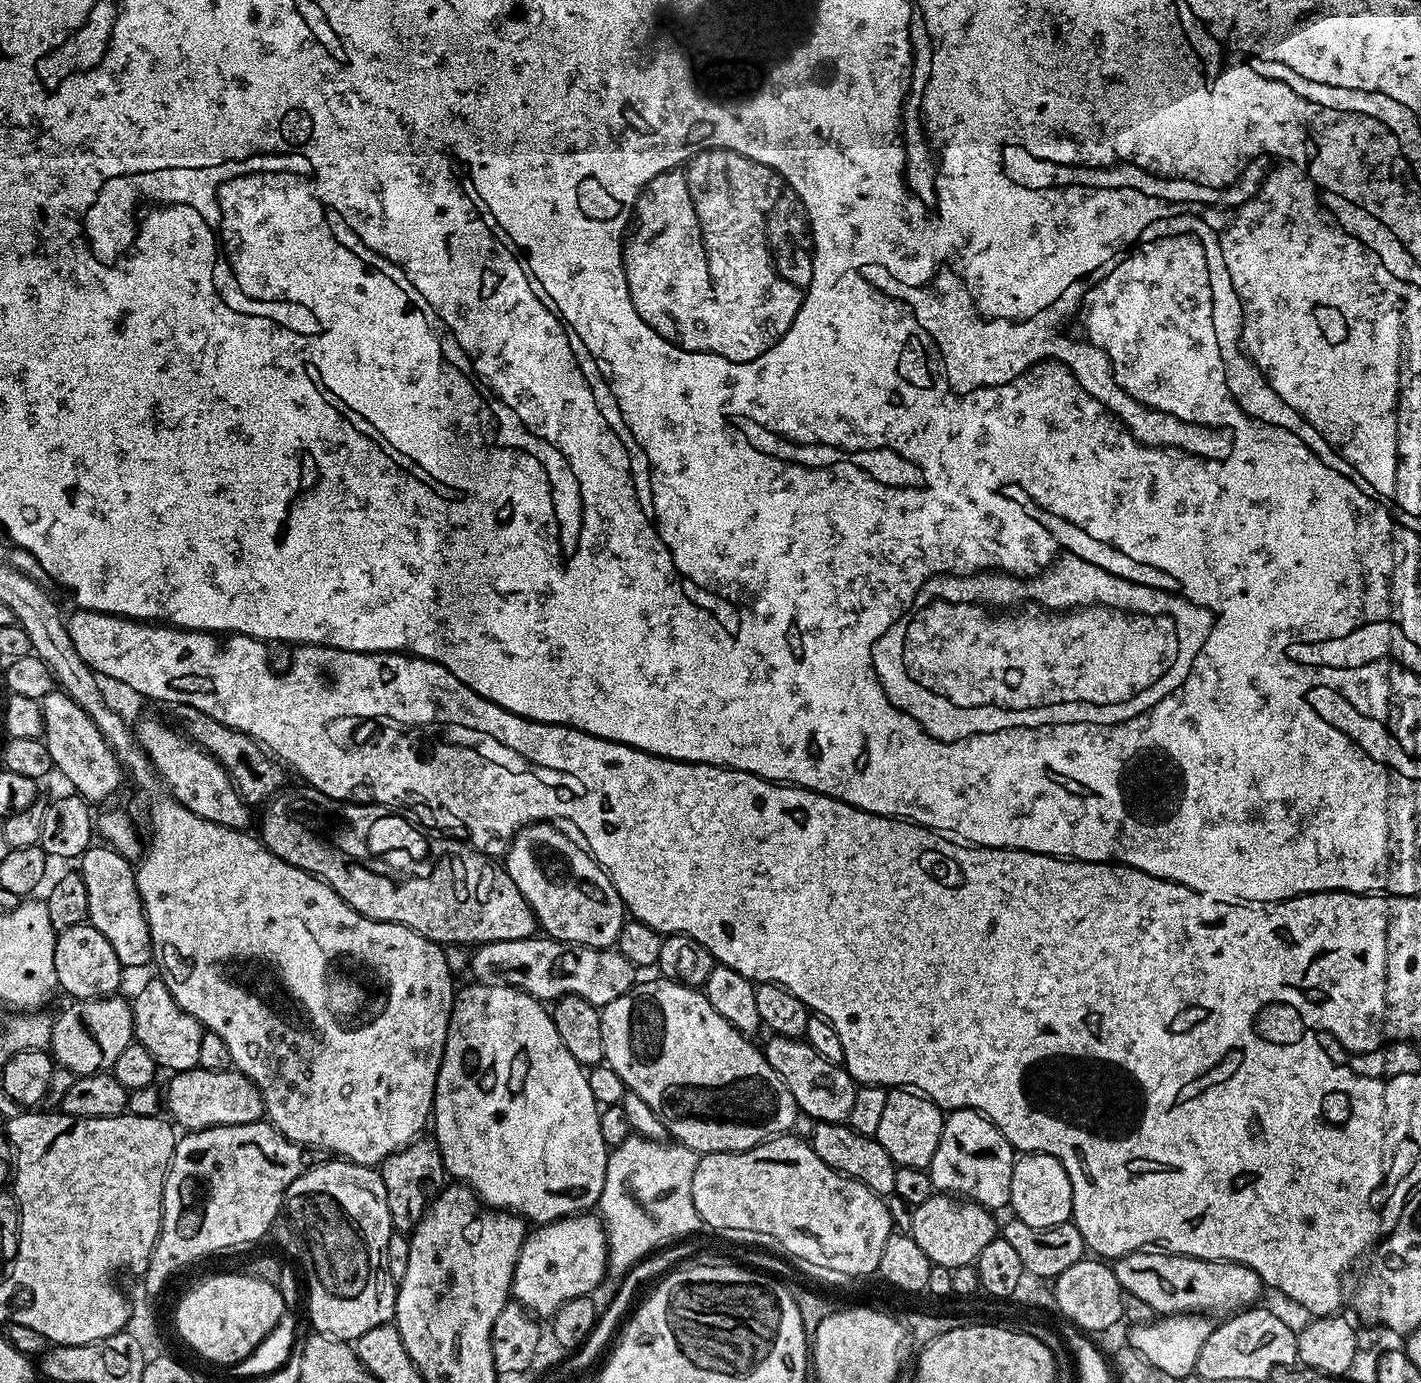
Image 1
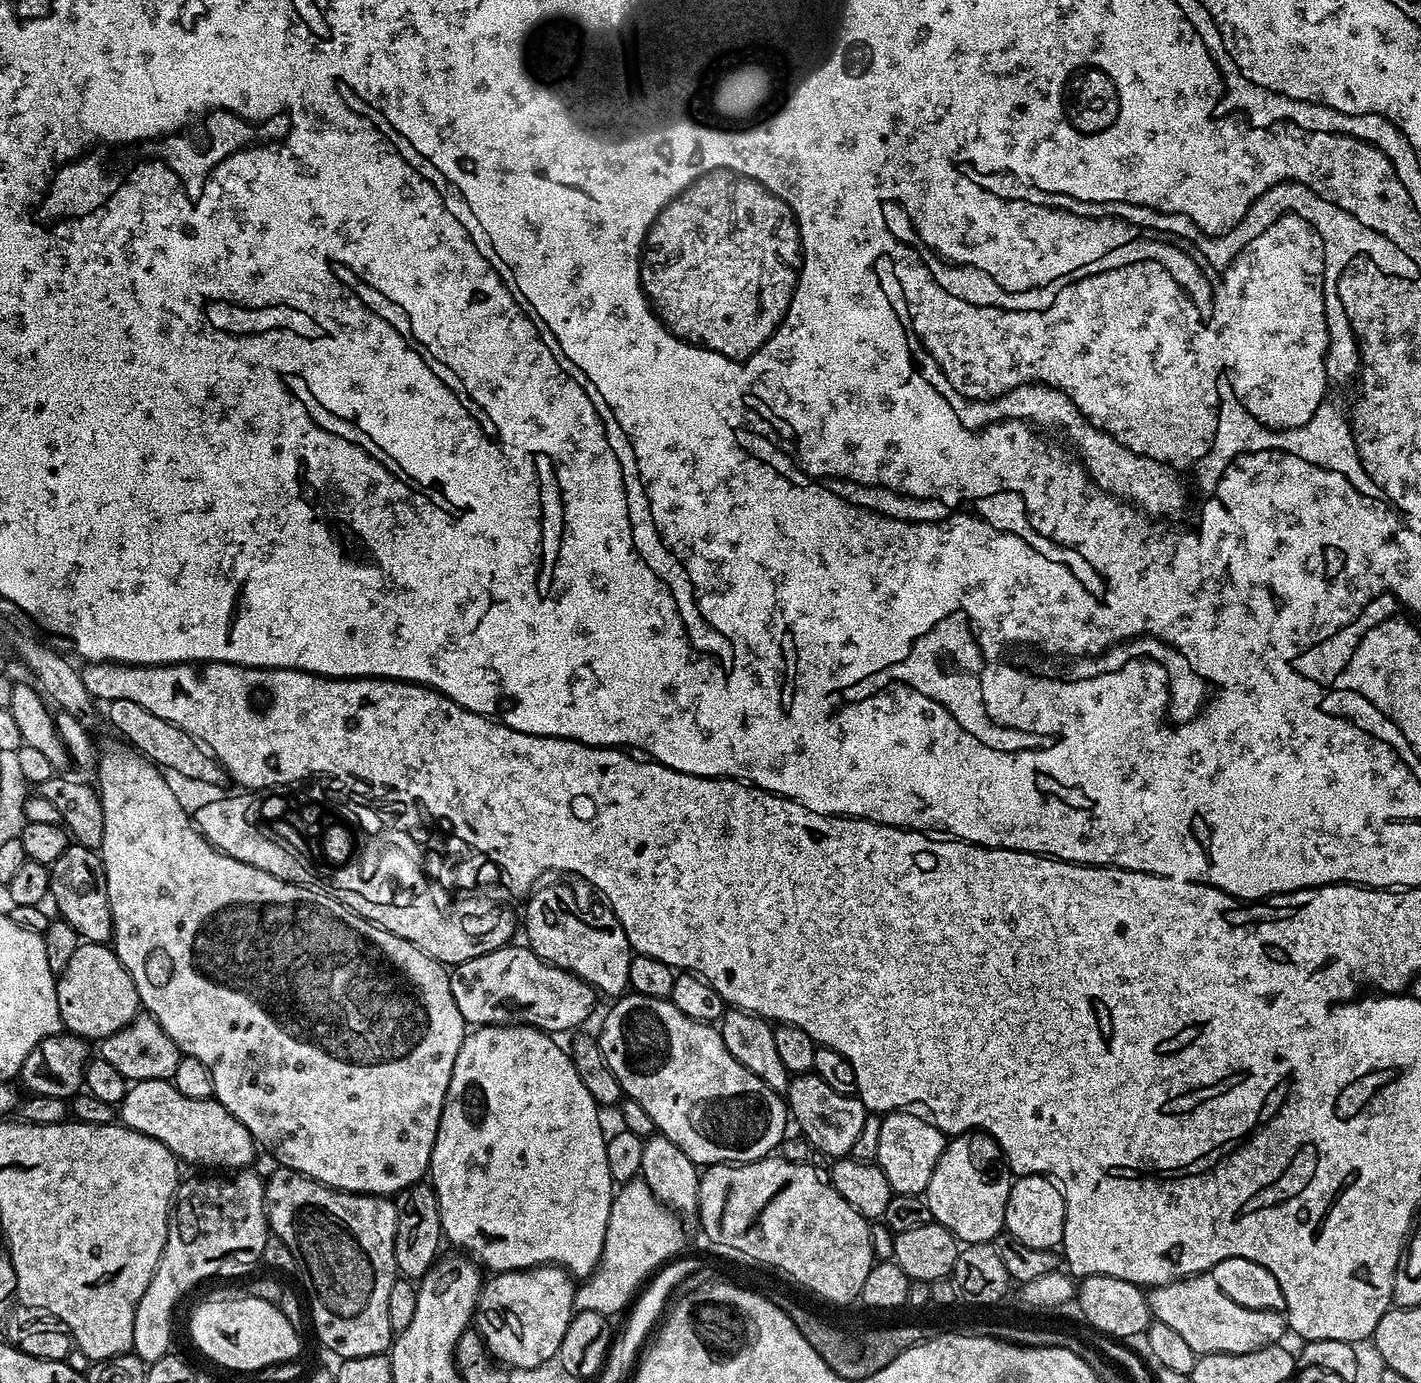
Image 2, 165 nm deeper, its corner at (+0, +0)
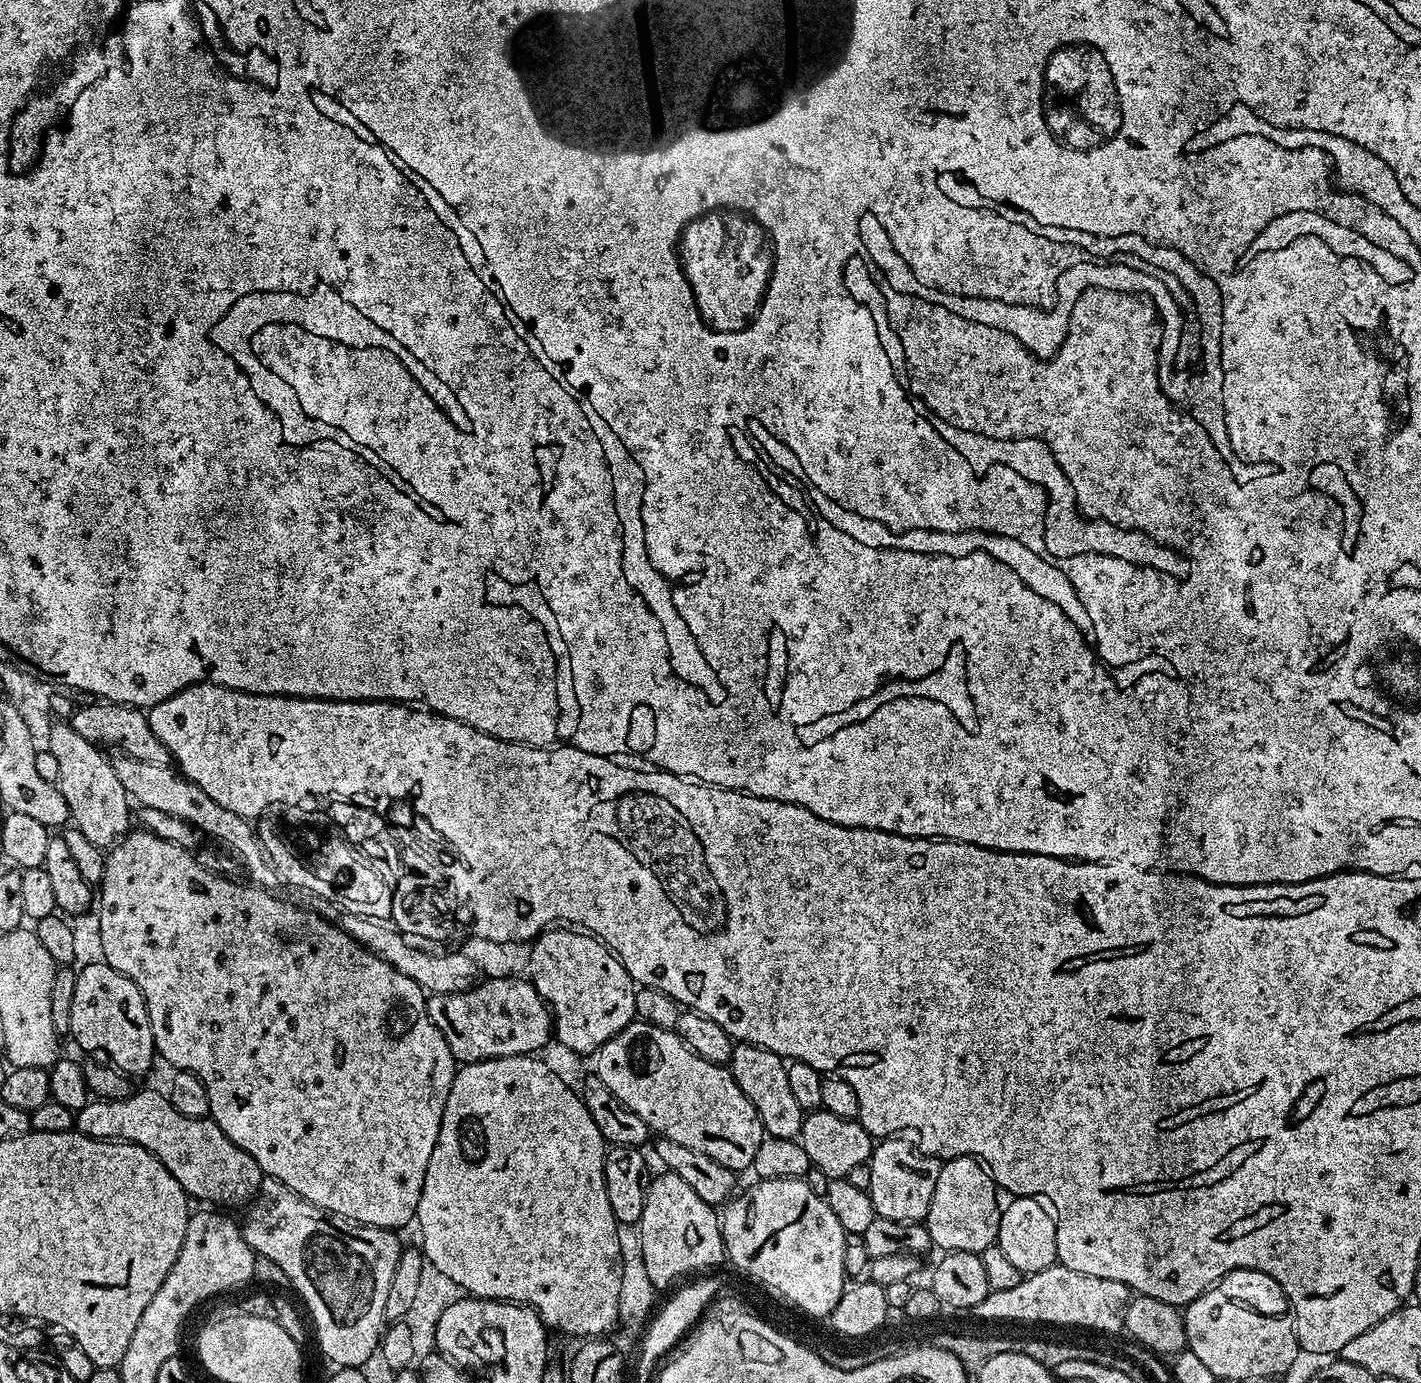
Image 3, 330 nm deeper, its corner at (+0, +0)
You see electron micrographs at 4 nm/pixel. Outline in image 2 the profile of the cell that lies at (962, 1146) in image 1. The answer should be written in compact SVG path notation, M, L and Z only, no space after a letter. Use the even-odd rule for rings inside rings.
M969 1130L945 1143L942 1158L934 1166L926 1199L933 1221L951 1232L964 1244L987 1244L1005 1231L1006 1206L1012 1189L1013 1174L1004 1161L993 1136Z

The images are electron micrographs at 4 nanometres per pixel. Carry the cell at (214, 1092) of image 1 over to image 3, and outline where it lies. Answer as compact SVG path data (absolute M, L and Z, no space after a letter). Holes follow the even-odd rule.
M152 1088L133 1091L132 1095L121 1100L89 1099L82 1110L74 1116L75 1131L95 1140L118 1140L137 1144L156 1155L178 1178L178 1186L189 1197L209 1200L209 1205L240 1204L244 1206L256 1195L262 1179L258 1162L246 1154L208 1116L186 1118L170 1106L163 1091L155 1092Z

